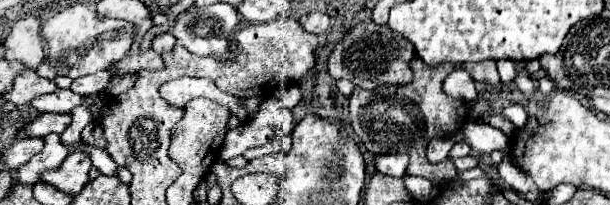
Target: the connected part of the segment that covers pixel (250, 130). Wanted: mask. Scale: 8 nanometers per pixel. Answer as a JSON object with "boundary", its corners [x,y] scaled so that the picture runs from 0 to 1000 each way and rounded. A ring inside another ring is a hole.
{"boundary":[[[443,468],[431,483],[425,541],[407,605],[372,644],[359,766],[372,785],[398,756],[408,722],[434,702],[454,620],[469,654],[477,649],[482,624],[480,571],[454,478]]]}

